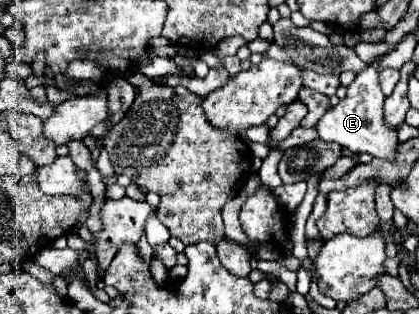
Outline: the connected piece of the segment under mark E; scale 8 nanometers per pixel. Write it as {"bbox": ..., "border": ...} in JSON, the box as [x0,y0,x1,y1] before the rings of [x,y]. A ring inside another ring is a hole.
{"bbox":[314,64,398,158],"border":[[[368,64],[368,68],[362,74],[358,74],[354,82],[348,86],[346,96],[316,122],[314,128],[318,132],[318,138],[326,142],[336,142],[356,154],[368,152],[376,158],[394,158],[398,138],[396,138],[396,130],[386,130],[386,124],[382,122],[382,102],[384,102],[384,94],[378,86],[376,66]]]}

